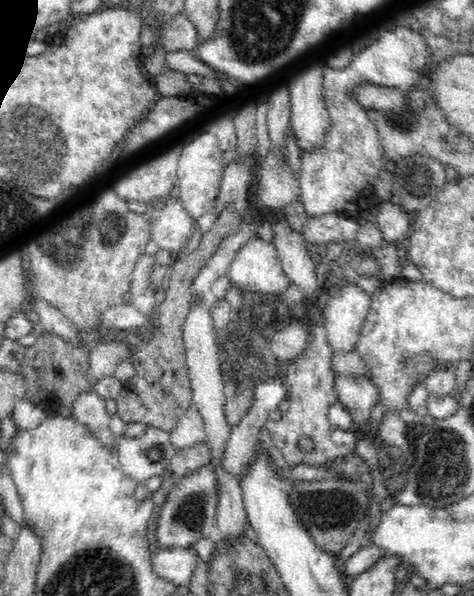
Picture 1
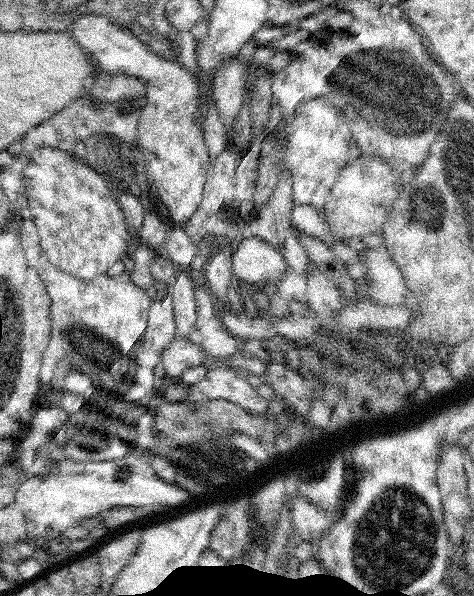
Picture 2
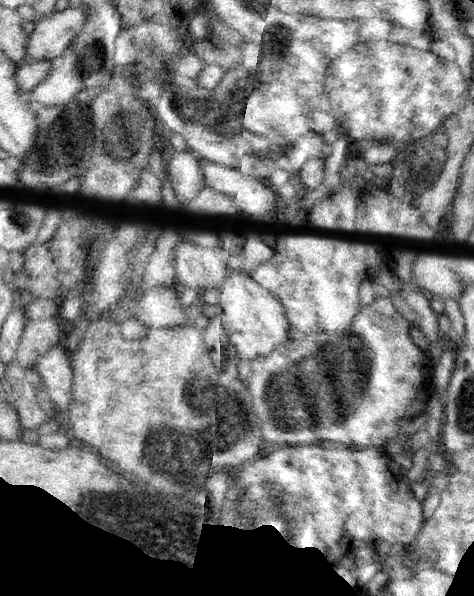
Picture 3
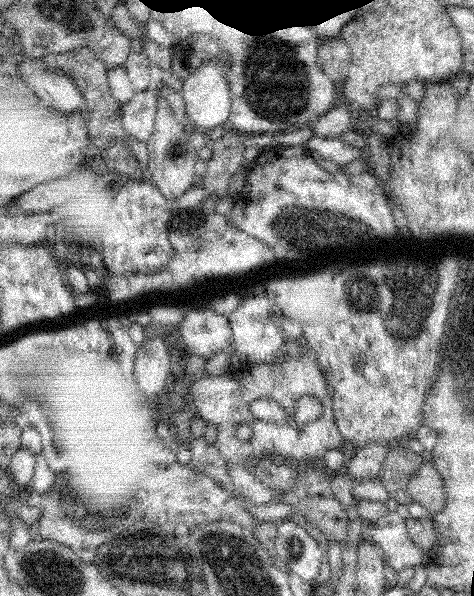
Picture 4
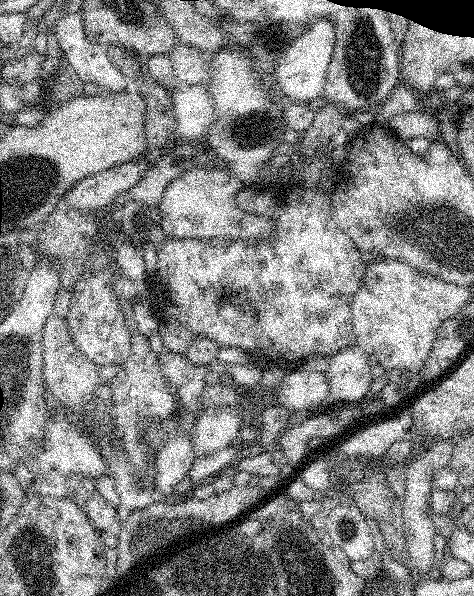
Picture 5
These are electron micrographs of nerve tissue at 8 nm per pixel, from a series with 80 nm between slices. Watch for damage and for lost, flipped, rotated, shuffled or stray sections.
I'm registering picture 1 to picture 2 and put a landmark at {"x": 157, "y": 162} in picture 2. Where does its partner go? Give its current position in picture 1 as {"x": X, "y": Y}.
{"x": 361, "y": 163}

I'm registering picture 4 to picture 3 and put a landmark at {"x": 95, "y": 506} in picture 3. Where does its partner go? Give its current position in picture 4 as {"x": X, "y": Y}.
{"x": 473, "y": 382}

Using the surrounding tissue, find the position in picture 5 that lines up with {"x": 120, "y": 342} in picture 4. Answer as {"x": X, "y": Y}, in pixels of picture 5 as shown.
{"x": 190, "y": 400}

